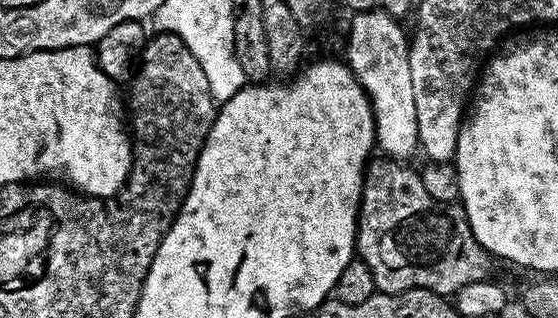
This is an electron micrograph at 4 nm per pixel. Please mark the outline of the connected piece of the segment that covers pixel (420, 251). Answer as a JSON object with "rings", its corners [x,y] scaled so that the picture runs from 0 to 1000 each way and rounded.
{"rings":[[[676,491],[656,519],[654,585],[647,597],[647,667],[640,679],[638,796],[645,821],[665,843],[677,915],[713,925],[724,912],[771,912],[799,931],[817,928],[823,906],[846,887],[867,887],[887,833],[885,814],[851,755],[844,704],[824,642],[792,645],[758,591],[758,566],[746,531],[710,497]]]}

